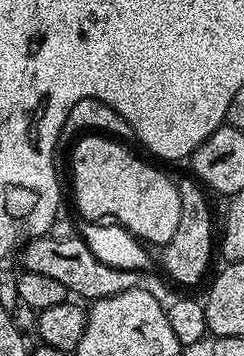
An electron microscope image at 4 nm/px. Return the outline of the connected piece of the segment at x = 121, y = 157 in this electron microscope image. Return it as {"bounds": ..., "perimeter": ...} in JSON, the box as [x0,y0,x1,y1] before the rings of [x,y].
{"bounds":[70,132,180,243],"perimeter":[[[96,132],[75,139],[70,153],[72,152],[72,190],[76,193],[76,206],[80,209],[79,217],[89,220],[111,220],[124,226],[129,233],[145,243],[166,243],[178,229],[180,193],[176,182],[168,179],[158,167],[143,162],[136,154],[131,154],[124,146],[127,145],[123,141],[112,136],[101,136]]]}

